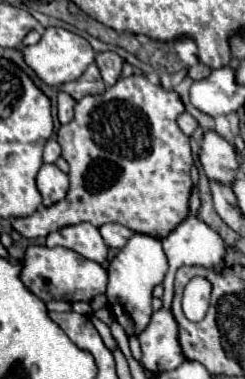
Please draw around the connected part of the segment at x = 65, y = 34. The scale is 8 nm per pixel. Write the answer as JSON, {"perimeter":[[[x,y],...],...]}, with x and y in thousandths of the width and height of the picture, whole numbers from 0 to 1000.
{"perimeter":[[[192,74],[176,100],[167,100],[167,84],[159,79],[127,79],[102,100],[94,100],[94,142],[102,142],[102,164],[143,185],[143,195],[184,216],[184,222],[208,222],[208,227],[249,227],[265,216],[298,216],[314,211],[347,179],[388,158],[388,132],[371,127],[371,116],[306,90],[306,84],[282,84],[265,74]]]}

